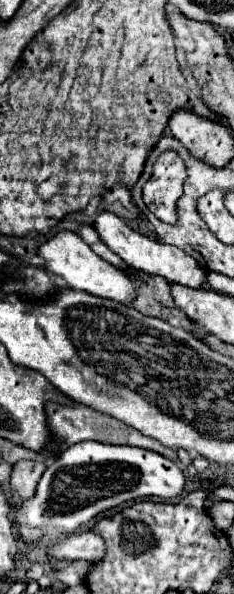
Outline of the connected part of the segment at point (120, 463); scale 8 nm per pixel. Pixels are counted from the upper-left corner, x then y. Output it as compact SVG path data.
M78 442L62 450L52 462L30 502L22 502L16 512L22 542L32 542L40 536L60 538L74 534L80 526L88 524L96 514L120 506L140 496L176 498L184 492L186 476L180 466L152 450L134 446L112 446L100 442Z

